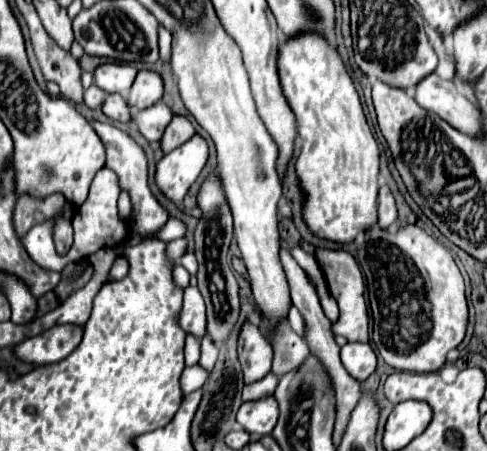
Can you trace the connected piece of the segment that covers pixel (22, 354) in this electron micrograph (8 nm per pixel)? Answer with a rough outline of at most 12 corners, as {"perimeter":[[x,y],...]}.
{"perimeter":[[60,324],[28,338],[16,356],[32,364],[64,360],[82,328]]}

